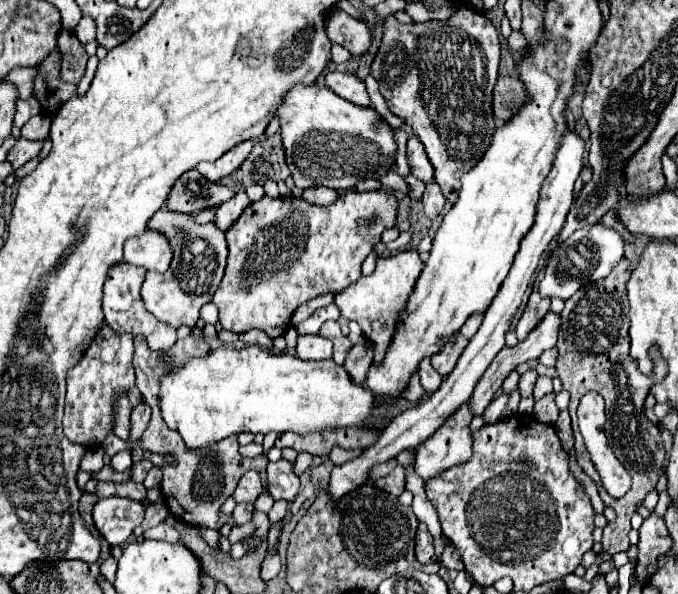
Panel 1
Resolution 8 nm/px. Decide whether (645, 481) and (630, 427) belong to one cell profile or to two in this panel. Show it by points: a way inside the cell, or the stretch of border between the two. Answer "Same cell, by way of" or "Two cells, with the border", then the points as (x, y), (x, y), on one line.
Same cell, by way of (638, 454)

